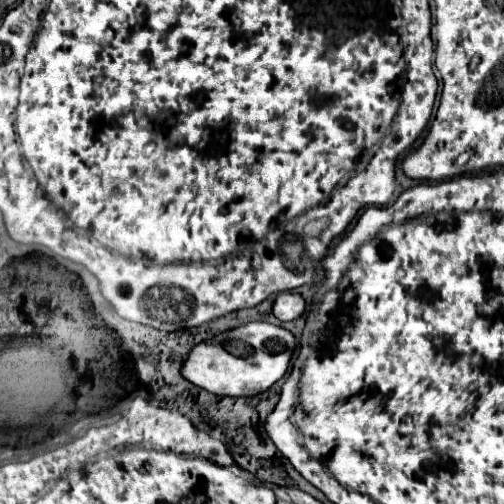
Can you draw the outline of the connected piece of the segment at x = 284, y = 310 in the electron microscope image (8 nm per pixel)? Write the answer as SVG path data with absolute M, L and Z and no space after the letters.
M282 292L274 298L274 306L272 306L272 314L282 320L296 320L298 316L302 316L304 312L304 300L300 294L292 294L292 292Z

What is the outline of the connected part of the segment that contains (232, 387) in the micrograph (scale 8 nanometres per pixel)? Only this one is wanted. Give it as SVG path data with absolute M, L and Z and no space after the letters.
M248 322L196 344L182 364L180 374L194 386L216 396L256 396L286 374L294 348L296 340L288 330L268 322Z

